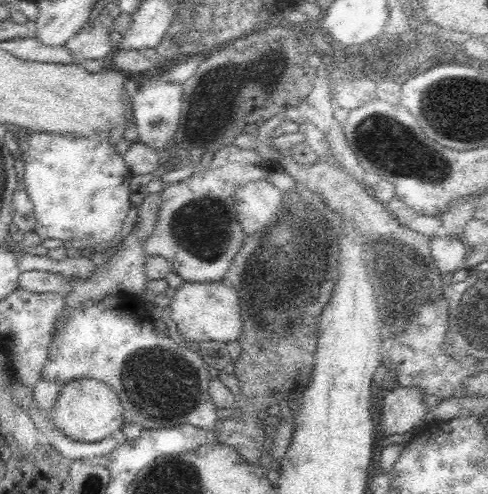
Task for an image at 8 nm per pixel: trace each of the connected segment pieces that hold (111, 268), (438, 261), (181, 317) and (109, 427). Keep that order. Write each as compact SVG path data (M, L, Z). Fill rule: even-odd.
M162 191L146 194L142 204L137 208L138 217L131 233L125 236L116 248L114 254L108 259L108 262L101 266L94 266L90 273L90 278L84 280L80 278L69 278L68 285L72 290L65 296L65 312L72 312L74 308L82 306L82 302L98 302L110 294L117 294L119 291L139 295L143 292L148 278L144 275L144 262L146 262L147 254L144 252L144 242L146 238L154 232L154 226L158 222L158 206L162 204L160 201Z
M446 235L443 238L432 237L430 242L430 254L435 266L442 274L454 274L464 268L464 262L468 256L469 248L460 242L456 236Z
M184 282L176 289L176 294L171 298L168 309L169 316L176 323L178 333L186 342L224 342L238 341L242 335L243 319L241 316L240 302L236 292L226 286L226 282Z
M94 378L77 379L61 387L53 404L52 417L56 429L62 431L69 440L76 442L100 442L118 431L128 421L121 399L105 382Z

